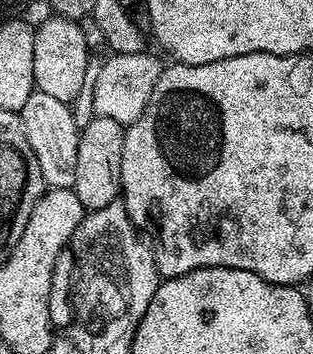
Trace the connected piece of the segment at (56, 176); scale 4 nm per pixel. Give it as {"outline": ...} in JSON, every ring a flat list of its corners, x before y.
{"outline":[[35,89,30,100,22,104,18,113,22,120,22,128,26,132,26,140,30,140,34,156,38,156,38,168,42,168,45,187,71,190,74,184,74,168,78,168,78,140,81,132,75,124,71,105]]}

